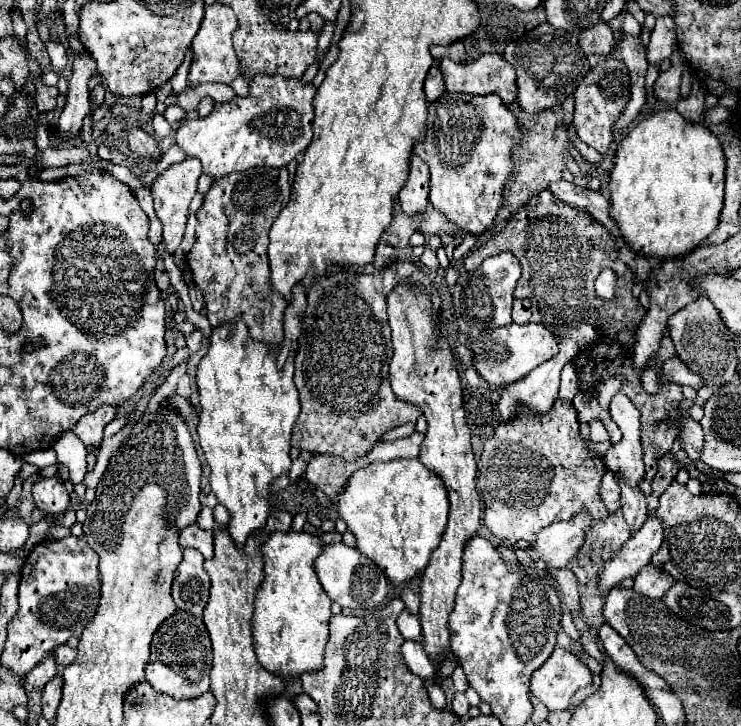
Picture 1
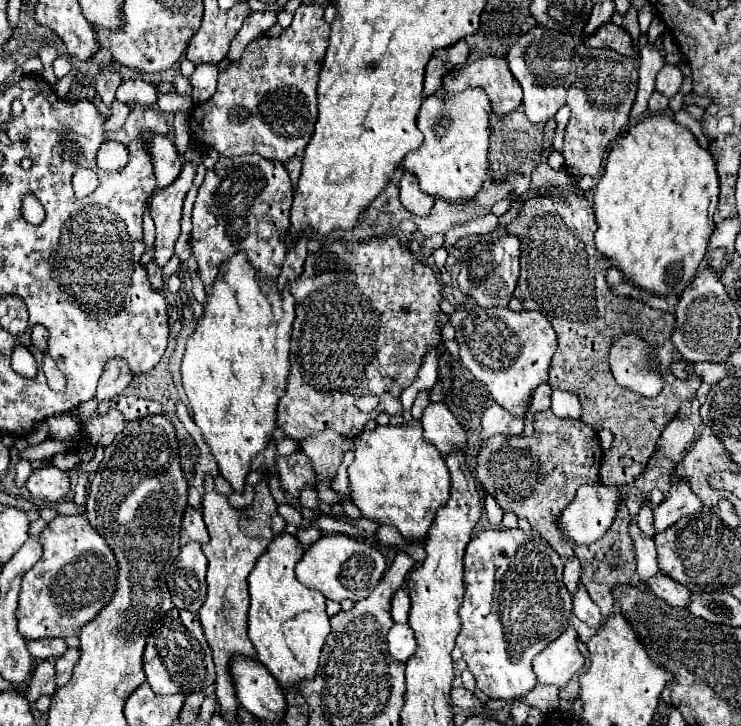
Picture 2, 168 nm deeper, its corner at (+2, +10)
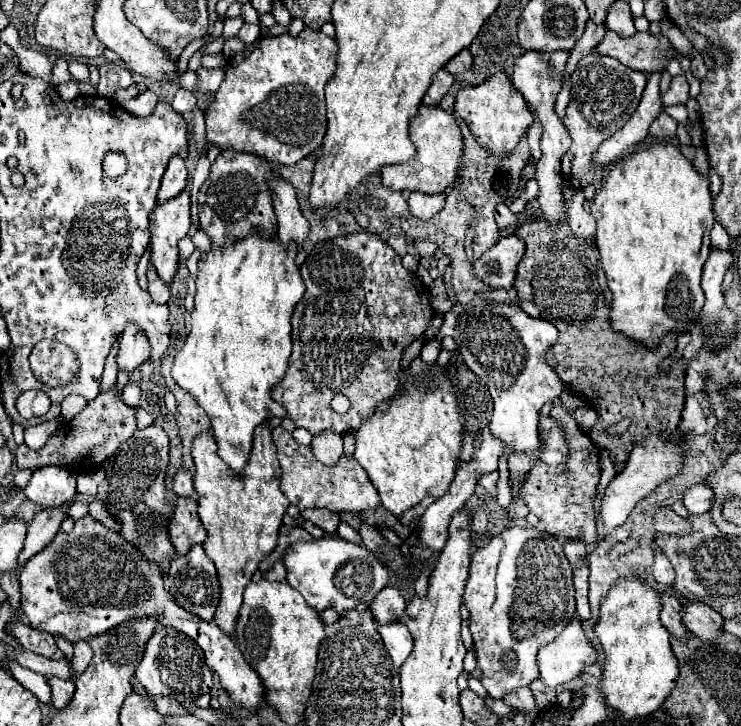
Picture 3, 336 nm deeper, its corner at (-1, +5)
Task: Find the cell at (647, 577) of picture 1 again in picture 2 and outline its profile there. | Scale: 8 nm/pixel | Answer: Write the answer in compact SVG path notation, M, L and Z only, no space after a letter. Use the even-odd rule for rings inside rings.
M659 573L657 577L653 577L653 579L649 581L649 587L651 587L651 591L653 591L657 597L661 597L663 601L667 601L667 603L673 605L675 609L687 609L687 607L689 607L691 591L689 591L685 585L673 581L671 577L665 577L663 573Z

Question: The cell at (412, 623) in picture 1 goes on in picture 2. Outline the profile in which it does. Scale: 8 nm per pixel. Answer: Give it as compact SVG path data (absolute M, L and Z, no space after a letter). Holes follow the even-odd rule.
M399 589L397 593L393 593L391 617L395 619L395 623L407 623L407 617L409 617L409 595L407 595L405 589Z

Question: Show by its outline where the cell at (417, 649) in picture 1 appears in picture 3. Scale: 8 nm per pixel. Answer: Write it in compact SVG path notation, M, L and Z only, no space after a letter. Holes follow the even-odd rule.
M396 622L392 626L380 626L380 636L386 644L388 654L392 656L394 668L400 668L412 652L412 634L402 622Z

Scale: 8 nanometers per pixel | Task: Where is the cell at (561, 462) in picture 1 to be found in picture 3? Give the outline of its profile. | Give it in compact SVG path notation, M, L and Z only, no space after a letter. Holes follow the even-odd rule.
M554 407L550 416L560 422L566 446L568 446L568 458L566 462L558 466L548 466L544 462L536 462L530 472L526 474L522 486L518 488L518 498L526 502L530 512L534 512L542 524L546 524L546 532L558 534L562 542L566 540L596 540L596 522L594 522L594 498L600 482L600 450L590 440L588 434L584 434L576 420L568 414L564 407Z

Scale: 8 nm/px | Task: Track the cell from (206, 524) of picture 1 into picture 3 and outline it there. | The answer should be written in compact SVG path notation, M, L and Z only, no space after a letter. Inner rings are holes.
M178 470L176 476L174 476L174 492L178 496L184 496L184 498L192 498L194 496L194 484L192 484L192 476L188 470Z

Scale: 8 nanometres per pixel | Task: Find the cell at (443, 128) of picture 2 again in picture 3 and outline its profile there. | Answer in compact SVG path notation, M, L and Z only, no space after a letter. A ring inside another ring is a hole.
M420 106L410 122L410 138L418 148L416 158L382 168L382 184L392 190L418 190L424 194L444 194L458 184L464 168L464 136L456 116L440 106Z

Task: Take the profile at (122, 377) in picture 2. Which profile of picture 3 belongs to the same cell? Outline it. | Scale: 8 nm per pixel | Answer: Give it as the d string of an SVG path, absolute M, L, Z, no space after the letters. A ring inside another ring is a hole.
M128 324L128 330L120 336L120 350L116 356L118 370L132 374L142 362L148 360L148 342L144 342L144 334L136 330L136 326Z

